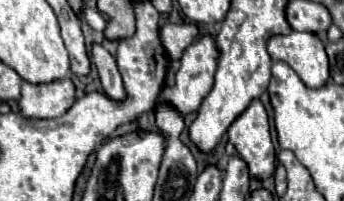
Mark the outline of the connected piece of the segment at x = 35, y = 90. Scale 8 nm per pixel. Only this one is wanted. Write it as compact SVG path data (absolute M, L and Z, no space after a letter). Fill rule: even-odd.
M71 80L51 84L23 82L19 110L25 118L57 118L75 102L75 88Z

